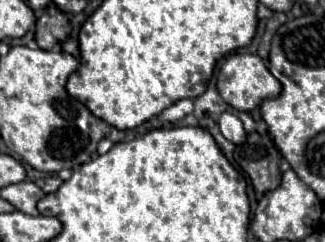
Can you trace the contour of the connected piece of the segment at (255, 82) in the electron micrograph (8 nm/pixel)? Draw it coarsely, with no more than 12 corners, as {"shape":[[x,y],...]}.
{"shape":[[231,53],[219,95],[237,111],[277,97],[281,83],[253,53]]}

